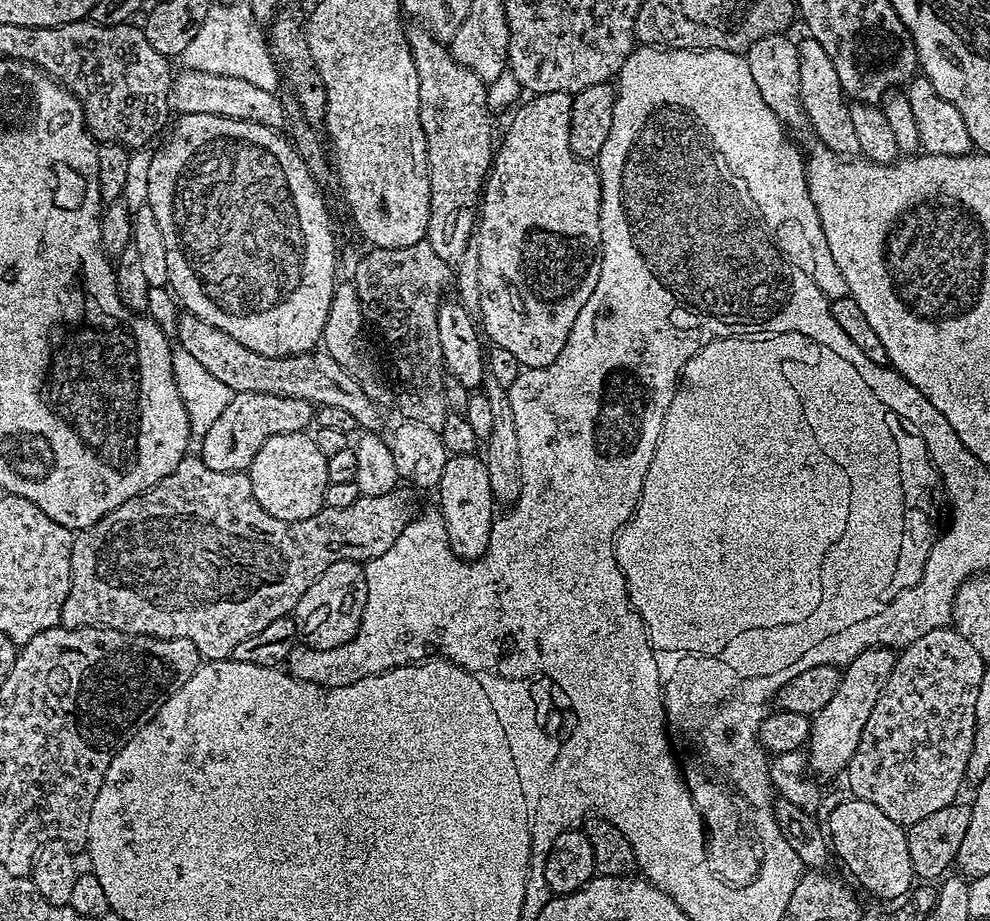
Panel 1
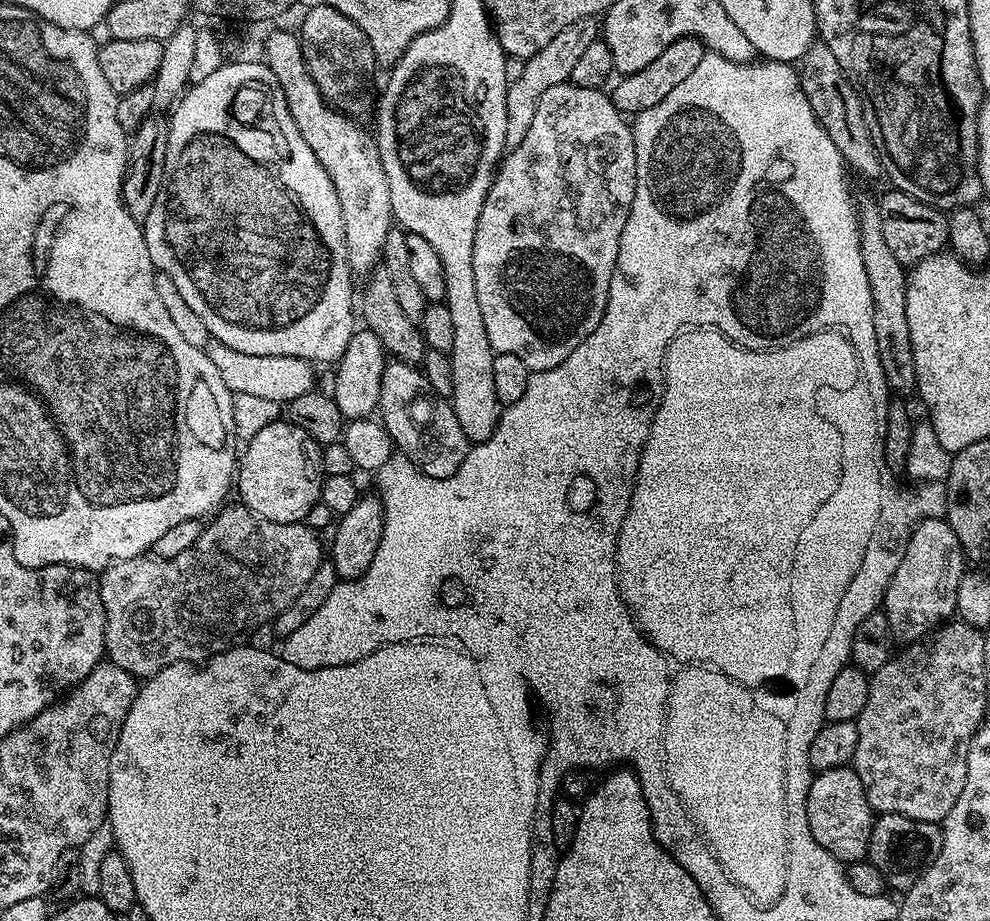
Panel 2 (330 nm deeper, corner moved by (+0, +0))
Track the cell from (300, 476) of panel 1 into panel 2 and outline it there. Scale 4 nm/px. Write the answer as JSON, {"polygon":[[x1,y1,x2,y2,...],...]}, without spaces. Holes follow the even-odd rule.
{"polygon":[[287,418,270,422,252,440,243,445,238,460,239,499,254,514,279,524,298,524,307,521,310,506,320,503,320,487,324,467,320,461,321,445,298,430]]}

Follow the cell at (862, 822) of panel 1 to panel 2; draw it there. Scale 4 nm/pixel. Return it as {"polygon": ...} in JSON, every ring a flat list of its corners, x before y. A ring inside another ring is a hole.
{"polygon":[[851,766,831,768,813,775,810,794,806,798,806,818,810,818,810,830,814,838,818,838,818,846,826,849,834,859,841,862,855,862,867,857,874,813,866,802,866,790,862,790,862,782,855,768]]}

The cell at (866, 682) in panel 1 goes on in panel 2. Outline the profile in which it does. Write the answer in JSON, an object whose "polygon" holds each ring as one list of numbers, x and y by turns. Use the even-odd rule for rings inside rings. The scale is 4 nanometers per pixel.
{"polygon":[[944,518,922,520,908,539,906,554,884,591,882,611,893,641,907,646,940,627,956,612,959,582,966,573,966,557,957,534]]}

